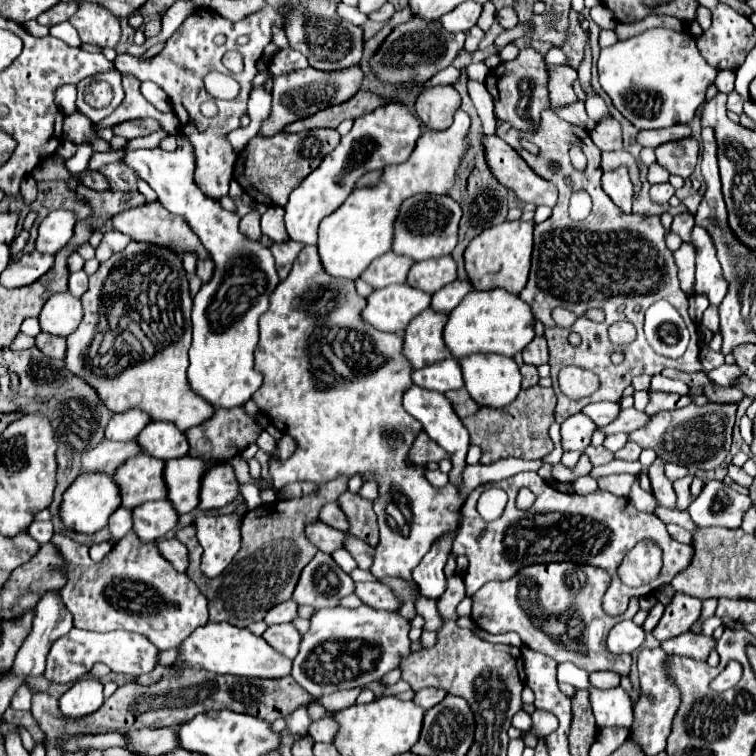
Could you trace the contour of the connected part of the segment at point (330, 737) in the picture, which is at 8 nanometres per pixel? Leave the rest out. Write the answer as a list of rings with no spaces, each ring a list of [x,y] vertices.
[[[333,718],[317,720],[317,722],[313,722],[311,728],[309,728],[309,734],[313,736],[315,742],[329,742],[329,744],[331,744],[331,742],[335,740],[337,732],[339,732],[339,724],[337,724],[337,720],[333,720]]]

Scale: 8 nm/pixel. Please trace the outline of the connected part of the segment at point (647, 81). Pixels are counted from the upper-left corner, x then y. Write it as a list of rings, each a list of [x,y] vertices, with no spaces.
[[[651,28],[603,48],[597,68],[601,88],[609,94],[615,108],[639,130],[689,124],[705,100],[707,86],[717,76],[717,70],[701,56],[695,40],[687,32],[669,28]]]

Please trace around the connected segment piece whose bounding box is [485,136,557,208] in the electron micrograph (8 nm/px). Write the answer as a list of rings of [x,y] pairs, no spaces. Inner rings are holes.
[[[485,136],[485,150],[489,168],[493,174],[497,174],[497,180],[509,186],[519,200],[549,208],[557,204],[557,188],[537,176],[527,162],[515,150],[509,150],[509,146],[505,146],[505,142],[501,142],[497,136]]]

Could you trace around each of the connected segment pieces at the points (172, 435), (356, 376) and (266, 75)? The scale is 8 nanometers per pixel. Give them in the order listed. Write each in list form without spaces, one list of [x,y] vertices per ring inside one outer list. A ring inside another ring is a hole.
[[[149,422],[137,436],[137,442],[143,452],[159,460],[181,458],[189,452],[185,432],[181,432],[173,422]]]
[[[305,246],[293,264],[293,272],[279,282],[271,294],[271,306],[259,320],[259,344],[255,350],[255,368],[263,374],[263,384],[257,390],[259,410],[273,422],[277,430],[297,440],[293,458],[285,462],[271,460],[273,484],[283,488],[291,482],[315,482],[325,484],[337,476],[363,474],[367,480],[381,482],[381,494],[373,502],[379,518],[381,542],[375,552],[371,572],[377,578],[397,576],[411,580],[411,570],[431,550],[431,546],[445,534],[457,528],[457,510],[467,496],[485,482],[503,480],[523,470],[539,470],[541,460],[499,460],[489,466],[465,466],[461,486],[448,483],[441,490],[425,482],[423,468],[407,468],[407,452],[421,432],[421,422],[405,412],[401,398],[413,386],[411,362],[403,356],[403,338],[399,334],[381,332],[361,318],[367,300],[355,294],[355,282],[347,278],[333,278],[325,272],[317,246]]]
[[[287,46],[287,48],[279,50],[273,56],[269,68],[263,74],[257,74],[257,78],[253,79],[253,85],[261,86],[261,84],[265,84],[271,78],[277,78],[277,76],[281,76],[285,72],[291,72],[291,70],[297,70],[297,68],[305,68],[305,66],[309,66],[307,58],[301,52],[297,52],[297,50]]]

